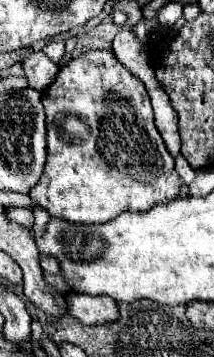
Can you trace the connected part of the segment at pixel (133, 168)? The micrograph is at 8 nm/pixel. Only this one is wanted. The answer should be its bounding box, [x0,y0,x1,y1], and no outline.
[29,50,181,224]

